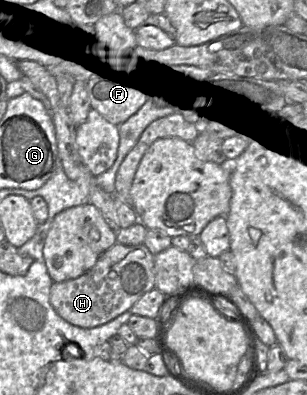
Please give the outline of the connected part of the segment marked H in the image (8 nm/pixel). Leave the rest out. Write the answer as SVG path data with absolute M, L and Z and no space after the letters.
M116 242L81 276L53 282L50 303L64 320L81 328L104 325L131 309L145 293L155 288L154 255L146 245Z

